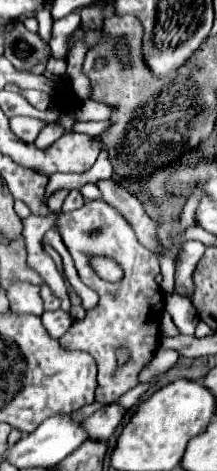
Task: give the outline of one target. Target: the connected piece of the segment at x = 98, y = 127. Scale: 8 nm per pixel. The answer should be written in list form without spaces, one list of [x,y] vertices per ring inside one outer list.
[[[109,120],[99,122],[76,122],[72,127],[72,131],[96,136],[104,132],[108,128],[109,124]]]

